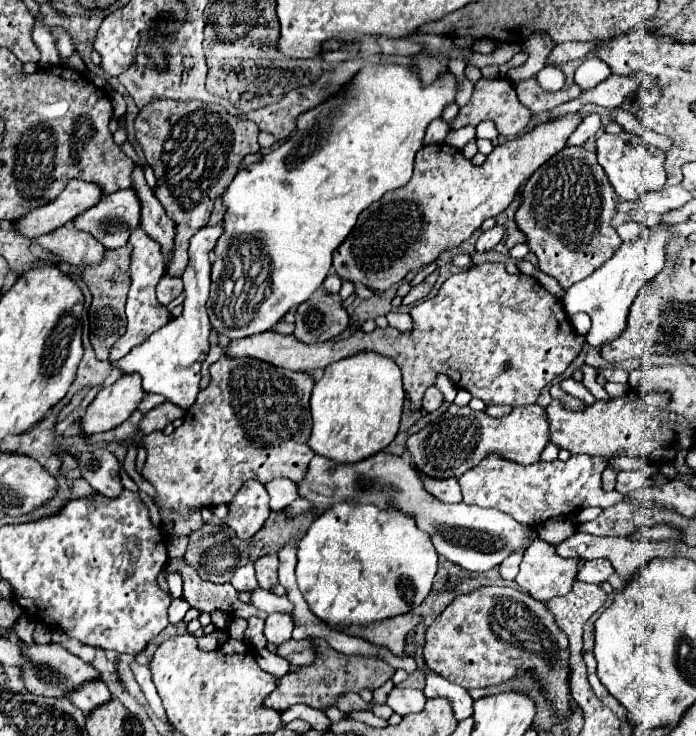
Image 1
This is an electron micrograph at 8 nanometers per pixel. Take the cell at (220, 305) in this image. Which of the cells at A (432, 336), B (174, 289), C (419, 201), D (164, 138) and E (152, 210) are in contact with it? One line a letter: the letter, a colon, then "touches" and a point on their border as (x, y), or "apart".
A: touches (252, 335)
B: apart
C: touches (371, 204)
D: touches (230, 183)
E: apart

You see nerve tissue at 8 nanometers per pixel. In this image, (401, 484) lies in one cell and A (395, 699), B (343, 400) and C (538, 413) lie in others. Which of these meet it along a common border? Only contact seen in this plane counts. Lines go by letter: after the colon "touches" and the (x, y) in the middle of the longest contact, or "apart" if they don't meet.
A: apart
B: touches (348, 462)
C: touches (411, 462)

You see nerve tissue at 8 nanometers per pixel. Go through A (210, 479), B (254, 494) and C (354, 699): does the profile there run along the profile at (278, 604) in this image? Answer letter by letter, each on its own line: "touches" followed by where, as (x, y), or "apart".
A: apart
B: apart
C: apart

